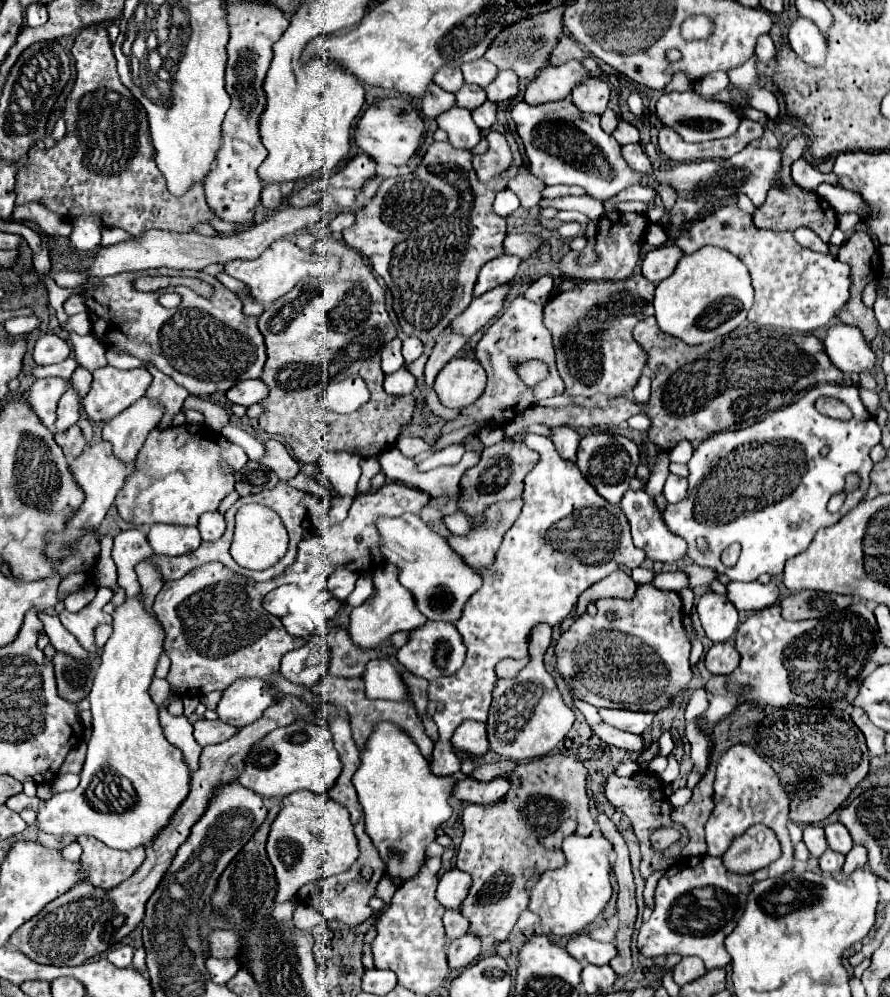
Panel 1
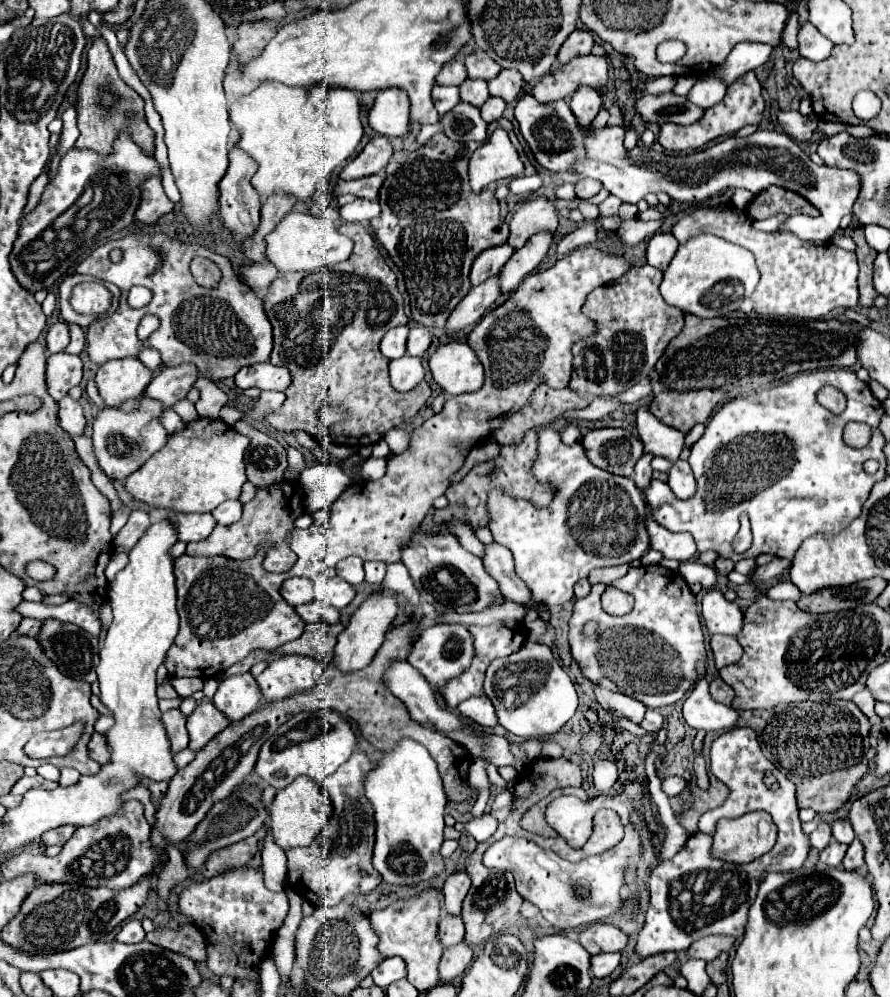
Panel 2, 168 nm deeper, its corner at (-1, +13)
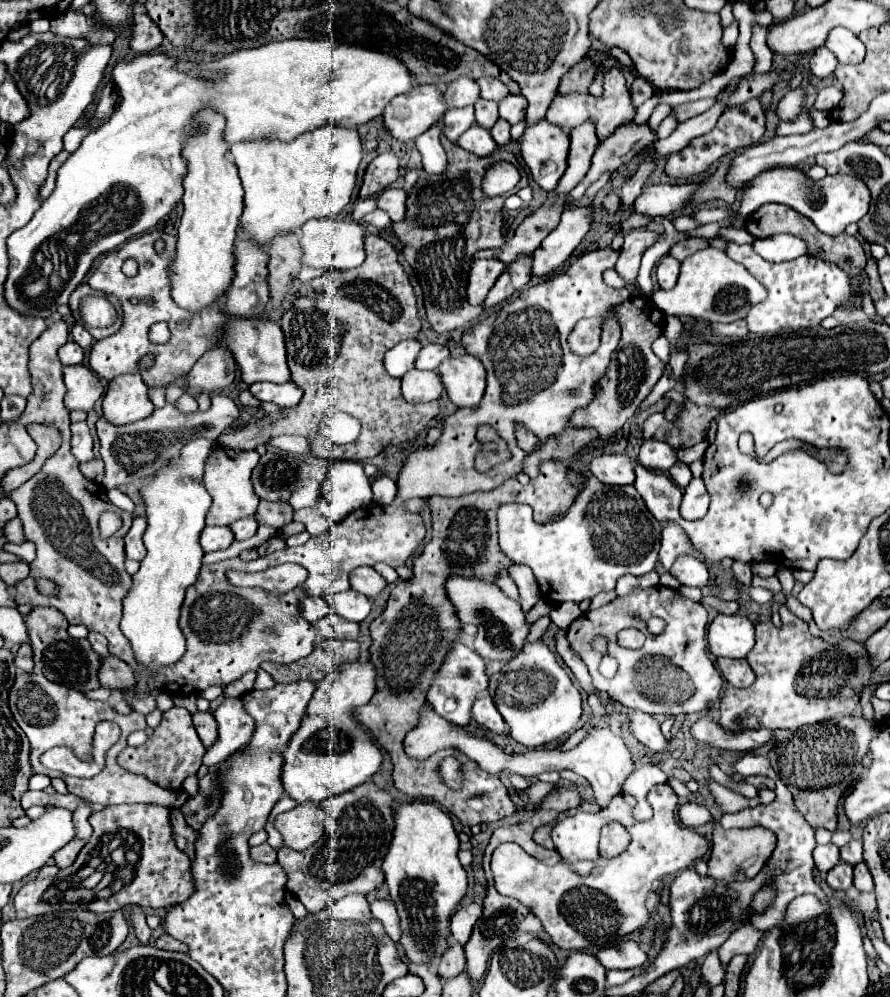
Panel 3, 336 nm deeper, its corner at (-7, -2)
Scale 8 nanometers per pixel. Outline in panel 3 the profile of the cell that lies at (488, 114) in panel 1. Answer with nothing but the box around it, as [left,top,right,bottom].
[490,118,510,146]

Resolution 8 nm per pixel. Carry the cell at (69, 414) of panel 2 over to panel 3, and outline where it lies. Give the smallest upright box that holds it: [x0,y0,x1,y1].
[70,422,94,462]

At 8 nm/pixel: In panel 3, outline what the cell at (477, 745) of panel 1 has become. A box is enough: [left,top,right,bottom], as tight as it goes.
[472,694,508,734]

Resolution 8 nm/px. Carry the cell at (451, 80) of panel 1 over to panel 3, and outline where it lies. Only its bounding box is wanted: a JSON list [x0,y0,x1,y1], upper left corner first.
[444,78,480,108]

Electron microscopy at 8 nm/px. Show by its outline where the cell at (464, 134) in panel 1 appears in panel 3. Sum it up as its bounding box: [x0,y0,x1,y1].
[458,124,498,156]

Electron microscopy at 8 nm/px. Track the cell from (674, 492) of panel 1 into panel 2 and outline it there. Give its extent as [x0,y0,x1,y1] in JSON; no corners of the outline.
[668,461,696,499]

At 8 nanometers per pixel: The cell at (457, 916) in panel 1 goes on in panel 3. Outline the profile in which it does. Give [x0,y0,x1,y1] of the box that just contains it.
[438,944,464,980]

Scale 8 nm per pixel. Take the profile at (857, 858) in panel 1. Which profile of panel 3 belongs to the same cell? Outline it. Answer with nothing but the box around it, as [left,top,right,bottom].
[854,862,874,892]

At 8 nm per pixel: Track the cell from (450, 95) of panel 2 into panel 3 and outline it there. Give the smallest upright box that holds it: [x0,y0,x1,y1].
[442,108,474,140]

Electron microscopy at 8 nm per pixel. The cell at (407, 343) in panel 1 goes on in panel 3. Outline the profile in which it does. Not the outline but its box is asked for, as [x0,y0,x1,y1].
[416,344,450,370]

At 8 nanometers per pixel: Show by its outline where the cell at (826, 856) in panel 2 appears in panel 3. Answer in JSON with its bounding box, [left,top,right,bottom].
[826,862,852,890]

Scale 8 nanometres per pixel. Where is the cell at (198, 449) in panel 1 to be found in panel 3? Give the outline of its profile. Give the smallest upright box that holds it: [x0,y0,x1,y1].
[202,446,260,526]

